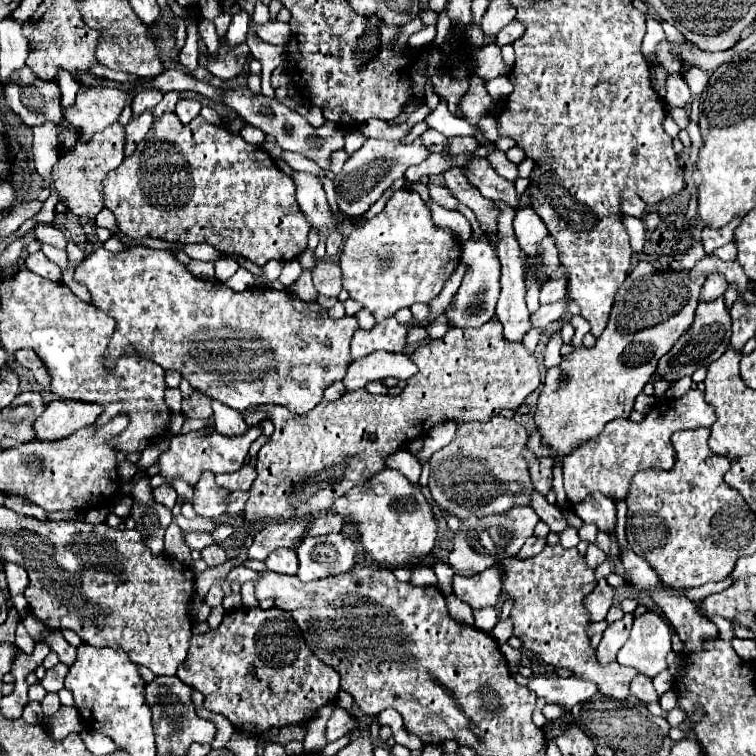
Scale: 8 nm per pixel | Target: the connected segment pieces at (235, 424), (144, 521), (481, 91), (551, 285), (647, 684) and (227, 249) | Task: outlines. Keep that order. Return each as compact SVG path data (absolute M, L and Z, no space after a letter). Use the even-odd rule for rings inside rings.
M212 400L211 407L215 419L215 429L225 436L242 435L250 427L244 422L239 411Z
M141 479L139 483L133 485L131 517L135 519L135 529L141 533L143 543L149 547L149 551L153 555L165 555L163 537L165 537L167 527L171 525L173 515L167 507L153 501L151 491L153 489L149 487L147 479Z
M473 73L469 79L469 89L463 95L463 101L459 101L459 111L461 111L463 119L471 125L479 125L479 121L483 117L487 117L491 103L493 103L493 99L485 89L485 81Z
M558 272L554 278L543 282L543 292L540 294L540 304L549 304L559 299L564 299L567 294L567 276L564 272Z
M637 675L637 677L631 681L629 695L635 695L637 699L643 699L643 701L657 701L657 699L659 699L659 695L657 695L655 689L653 689L651 679L645 677L645 675Z
M175 113L153 121L151 131L139 143L135 155L109 171L103 181L105 207L115 215L117 227L129 239L165 239L179 243L209 243L227 255L245 257L257 265L271 259L289 261L307 249L307 221L299 211L295 183L259 145L249 145L241 135L195 117L183 125Z

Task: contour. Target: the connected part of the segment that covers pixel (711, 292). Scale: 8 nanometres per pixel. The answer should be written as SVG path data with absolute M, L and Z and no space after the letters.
M709 275L701 287L701 297L699 301L713 301L717 297L721 297L727 289L727 281L723 279L723 275Z

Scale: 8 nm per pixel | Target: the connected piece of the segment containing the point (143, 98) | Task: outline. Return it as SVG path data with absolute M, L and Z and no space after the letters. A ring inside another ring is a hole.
M147 89L147 91L141 91L139 95L135 95L133 103L131 103L131 109L133 109L133 117L145 113L145 111L153 111L155 105L161 101L163 93L157 91L157 89Z

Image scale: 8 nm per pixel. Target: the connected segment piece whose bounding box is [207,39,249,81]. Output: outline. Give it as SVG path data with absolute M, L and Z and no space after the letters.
M221 39L219 59L209 57L209 65L207 65L207 69L209 69L215 77L219 77L221 81L231 79L231 77L235 77L235 75L239 75L239 73L243 71L247 53L249 53L247 43L241 43L241 45L237 45L235 49L227 49L227 47L223 45L223 39Z

